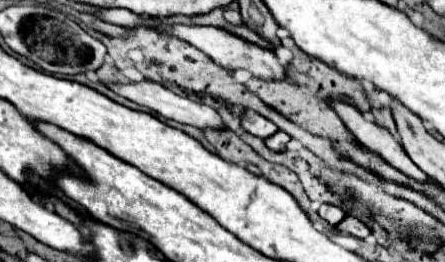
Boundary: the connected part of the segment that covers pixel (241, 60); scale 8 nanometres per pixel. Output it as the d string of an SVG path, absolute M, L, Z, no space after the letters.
M162 25L162 27L158 27L158 31L164 31L168 35L174 35L178 39L188 41L190 45L198 47L200 51L204 51L214 63L218 63L222 67L228 67L230 71L246 69L254 77L262 77L262 79L280 79L280 77L284 77L284 67L280 65L278 57L272 51L264 51L264 49L252 45L252 43L244 43L240 37L236 37L232 33L228 35L228 31L224 31L224 29L218 29L218 27L200 27L200 25L194 25L194 27L188 27L188 25L174 25L174 27Z

